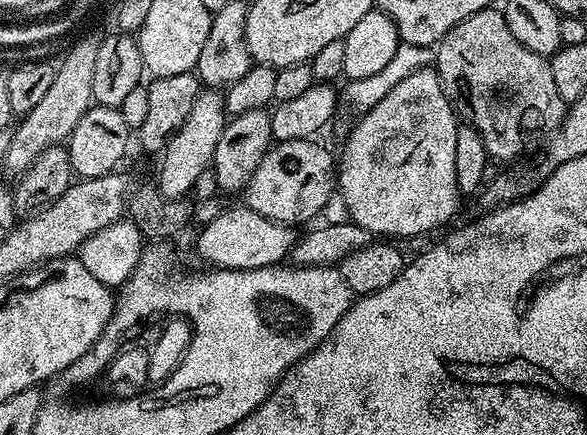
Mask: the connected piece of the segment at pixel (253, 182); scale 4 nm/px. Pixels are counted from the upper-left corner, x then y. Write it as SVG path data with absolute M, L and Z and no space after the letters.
M302 138L301 140L289 140L288 142L275 142L267 155L257 164L257 172L249 180L249 184L241 191L242 205L249 207L253 212L261 212L274 222L284 222L286 226L298 227L299 222L307 222L315 218L327 206L331 194L333 198L333 179L337 174L337 162L323 146L318 146L318 141Z

